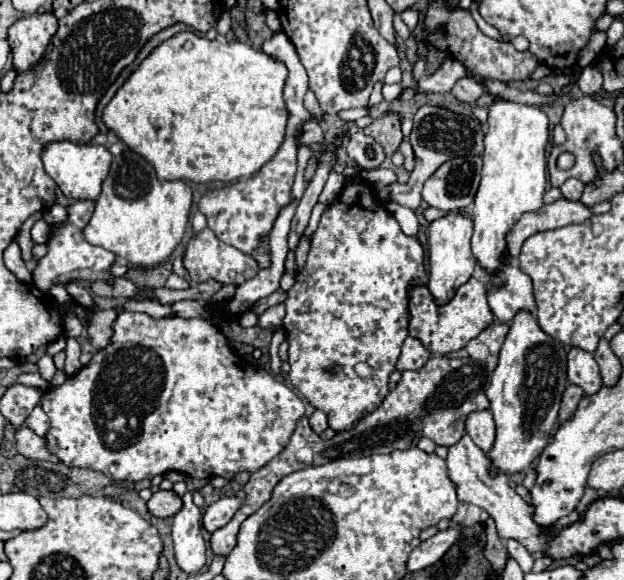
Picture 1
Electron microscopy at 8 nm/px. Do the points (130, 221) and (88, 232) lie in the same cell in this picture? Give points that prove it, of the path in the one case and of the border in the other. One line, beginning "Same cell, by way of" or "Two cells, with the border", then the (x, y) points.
Same cell, by way of (94, 237)

